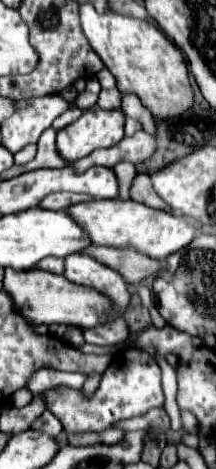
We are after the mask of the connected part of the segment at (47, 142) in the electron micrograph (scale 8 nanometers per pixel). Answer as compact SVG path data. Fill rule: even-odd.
M47 128L39 142L37 142L37 154L33 158L33 168L63 168L63 166L69 166L59 154L57 154L57 148L55 148L55 130L53 128Z

